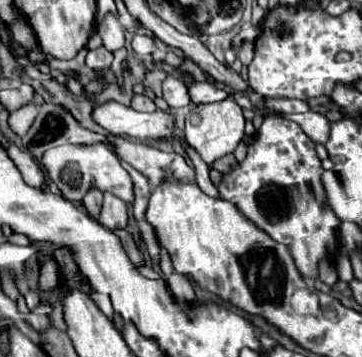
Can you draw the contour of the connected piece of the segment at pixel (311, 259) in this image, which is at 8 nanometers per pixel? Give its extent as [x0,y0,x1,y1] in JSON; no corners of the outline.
[218,117,340,279]

